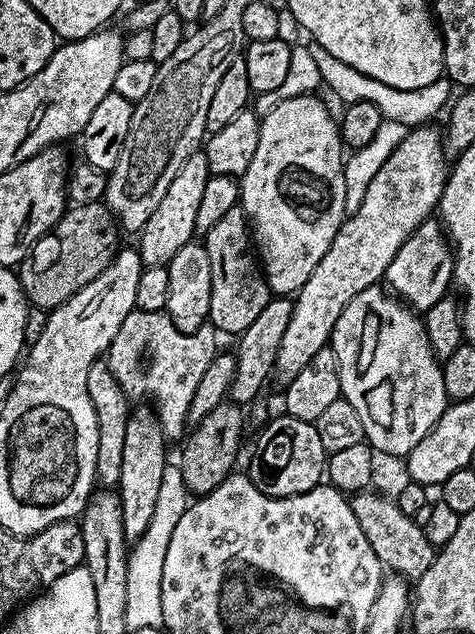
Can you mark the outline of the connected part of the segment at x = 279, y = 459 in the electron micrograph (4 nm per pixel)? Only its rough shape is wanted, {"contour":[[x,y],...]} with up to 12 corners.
{"contour":[[314,422],[258,432],[247,476],[263,495],[312,494],[327,473]]}

